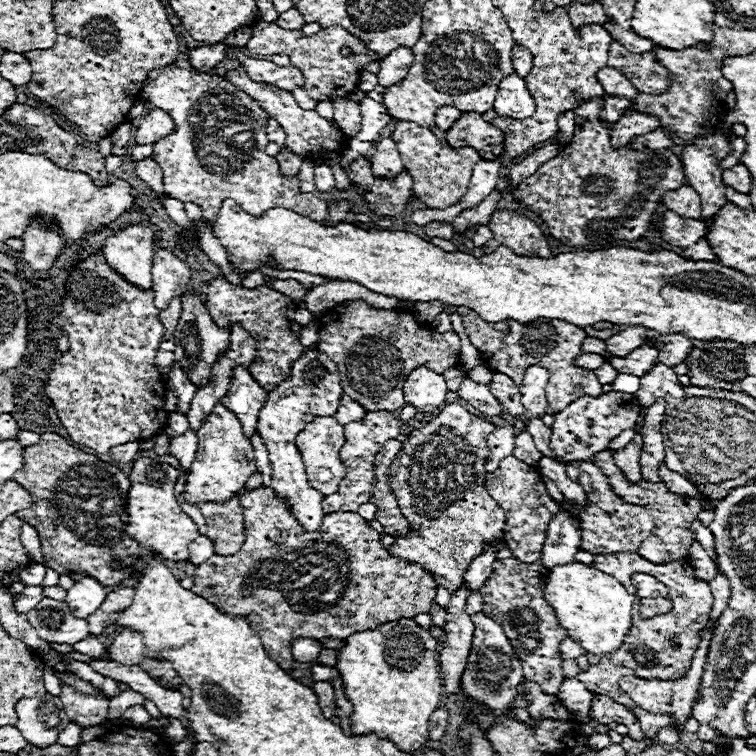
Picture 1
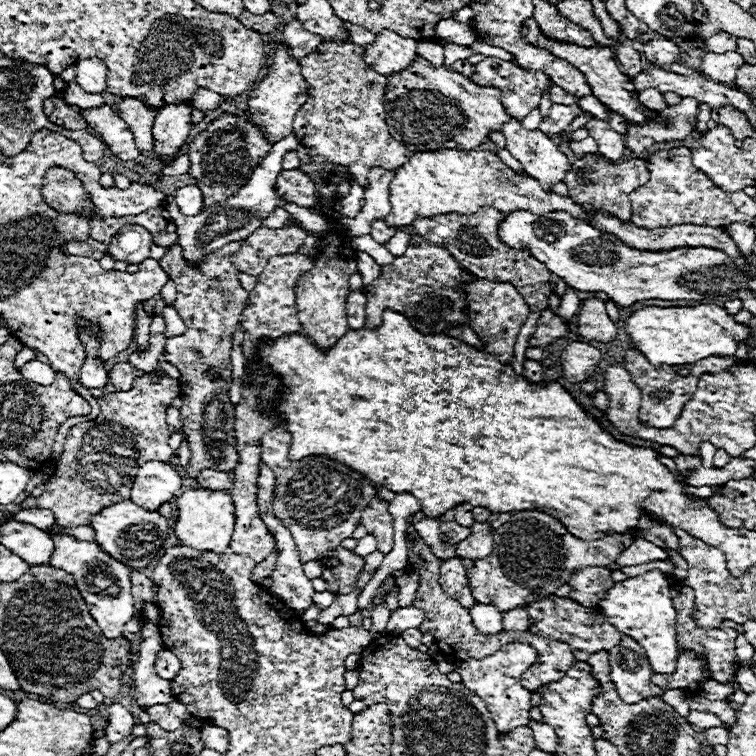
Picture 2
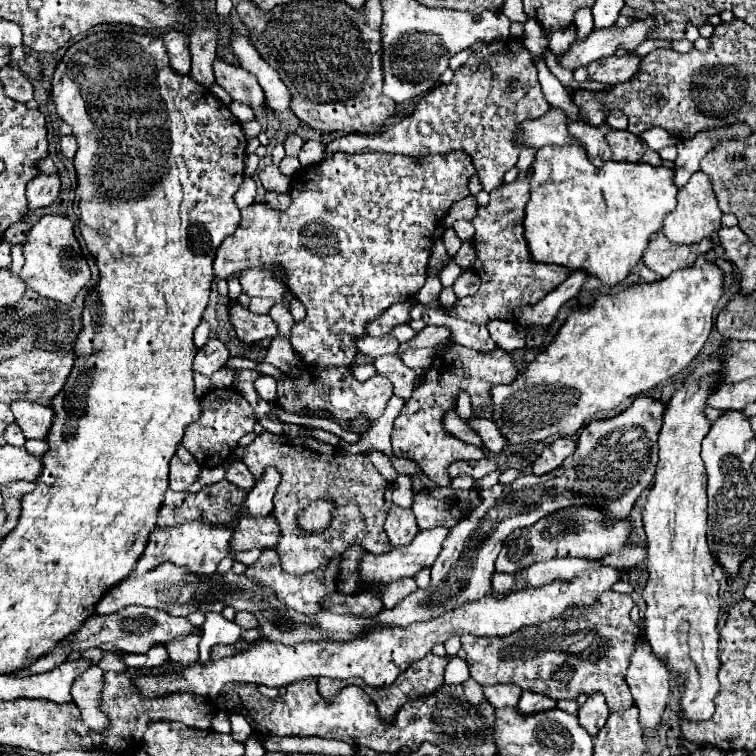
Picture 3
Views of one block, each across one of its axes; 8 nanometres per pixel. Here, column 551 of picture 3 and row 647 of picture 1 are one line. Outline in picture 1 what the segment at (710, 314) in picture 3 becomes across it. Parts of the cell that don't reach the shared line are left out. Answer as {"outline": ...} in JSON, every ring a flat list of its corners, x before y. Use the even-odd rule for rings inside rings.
{"outline":[[400,618,396,622,386,624,386,634,382,628,372,632,356,632,346,638,346,646,338,650,338,672,344,682,344,692,354,706,350,716,352,734,378,734,382,738,392,738,392,742,404,750,414,752,428,742,428,720,432,712,438,708,442,698,442,684,440,684,440,666,438,666,438,652,436,652,436,638,418,626,412,618]]}

